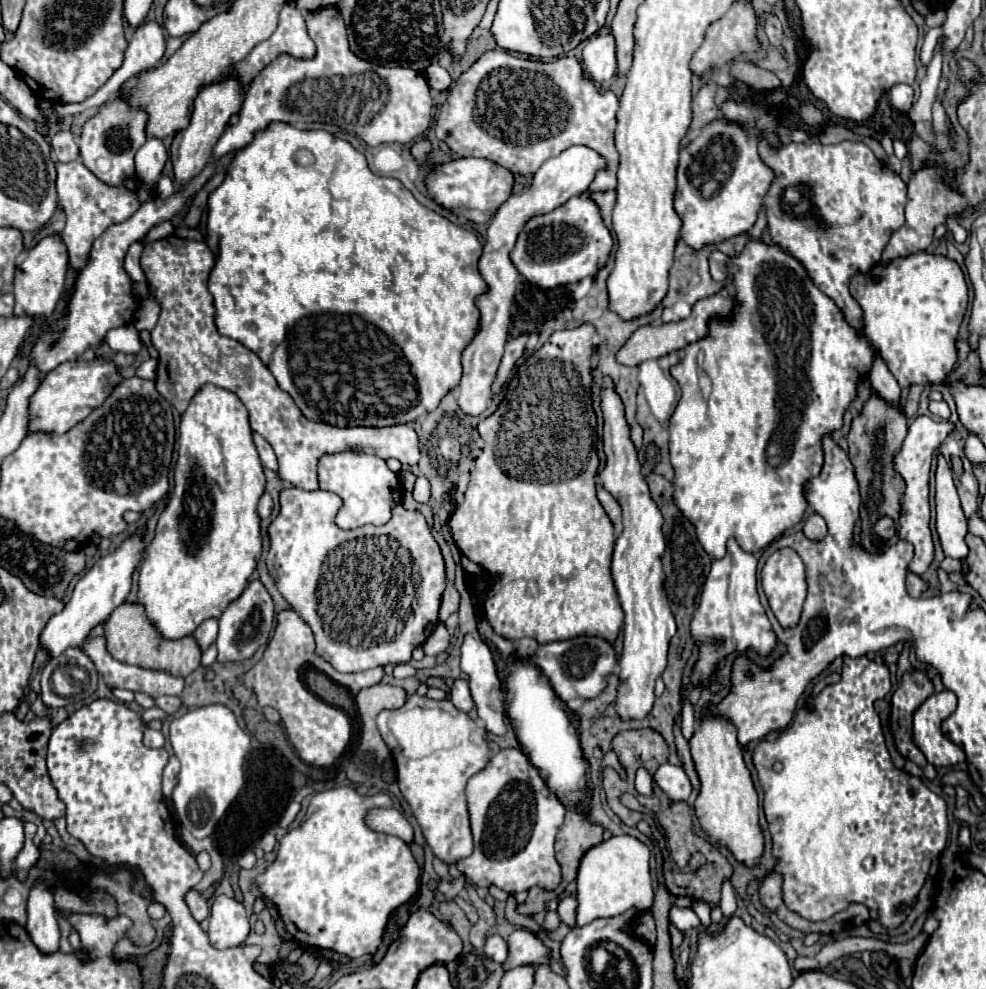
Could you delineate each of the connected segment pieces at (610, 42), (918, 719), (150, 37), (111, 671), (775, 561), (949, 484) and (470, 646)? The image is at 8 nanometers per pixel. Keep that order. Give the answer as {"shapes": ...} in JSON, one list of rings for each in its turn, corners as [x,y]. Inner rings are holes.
{"shapes":[[[[611,33],[589,37],[583,47],[583,65],[597,83],[613,79],[617,73],[615,37]]],[[[945,689],[923,701],[913,715],[913,743],[935,767],[951,767],[965,759],[963,751],[941,733],[941,721],[949,717],[955,707],[955,693]]],[[[147,21],[147,23],[143,23],[143,25],[139,25],[139,27],[135,29],[135,33],[133,33],[133,37],[131,37],[131,41],[129,41],[129,47],[127,47],[127,51],[125,51],[125,61],[123,61],[123,65],[113,73],[113,77],[111,77],[93,97],[89,97],[89,99],[83,101],[83,103],[57,103],[57,105],[53,105],[51,109],[53,109],[55,113],[59,113],[59,115],[75,115],[75,113],[83,113],[83,111],[85,111],[85,113],[89,113],[89,111],[95,113],[105,101],[109,101],[109,99],[115,97],[115,93],[119,91],[119,87],[121,87],[129,77],[135,77],[137,73],[155,67],[155,65],[161,61],[163,53],[165,53],[165,31],[163,31],[163,27],[161,27],[159,23]]],[[[103,635],[89,637],[83,643],[83,651],[95,663],[99,675],[105,679],[107,687],[123,687],[129,691],[143,691],[151,697],[159,695],[181,695],[183,677],[175,677],[163,669],[145,669],[113,659],[107,651],[107,641]]],[[[793,549],[775,551],[767,559],[767,563],[761,571],[761,585],[763,585],[763,591],[769,599],[769,607],[771,607],[773,615],[777,617],[777,621],[781,623],[781,627],[795,627],[795,623],[799,623],[801,607],[803,607],[805,593],[807,593],[805,567],[803,567],[803,561],[799,559],[799,555]]],[[[941,453],[937,455],[935,481],[937,481],[937,487],[935,487],[935,511],[937,511],[935,527],[937,527],[939,539],[941,539],[943,551],[945,551],[945,555],[949,555],[953,559],[963,559],[967,555],[967,543],[965,543],[967,517],[963,515],[959,495],[953,485],[951,469],[945,463]]],[[[471,635],[465,637],[463,647],[461,647],[461,669],[469,677],[469,687],[471,695],[479,713],[479,719],[485,723],[485,729],[493,735],[505,735],[505,705],[503,705],[503,691],[501,691],[501,681],[497,677],[497,669],[493,663],[493,655],[489,647],[483,641],[473,639]]]]}

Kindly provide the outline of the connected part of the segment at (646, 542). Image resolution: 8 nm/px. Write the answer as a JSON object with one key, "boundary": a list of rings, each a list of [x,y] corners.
{"boundary":[[[605,379],[603,389],[603,445],[607,453],[605,469],[599,473],[601,485],[617,499],[623,507],[623,533],[615,543],[613,551],[613,581],[621,607],[625,611],[623,627],[623,651],[619,659],[619,693],[617,693],[617,715],[621,719],[641,719],[653,707],[653,687],[657,677],[667,667],[667,645],[675,635],[675,619],[671,615],[667,597],[663,593],[663,569],[661,553],[665,549],[665,537],[661,533],[663,517],[659,507],[649,495],[645,477],[641,475],[641,463],[629,437],[629,425],[625,421],[623,403],[613,389],[613,383]]]}

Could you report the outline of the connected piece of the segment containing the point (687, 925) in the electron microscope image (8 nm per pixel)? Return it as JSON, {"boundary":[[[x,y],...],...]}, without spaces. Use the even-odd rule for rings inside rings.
{"boundary":[[[673,907],[669,913],[669,921],[681,929],[681,931],[691,931],[691,929],[699,929],[699,917],[695,915],[693,909],[681,909],[681,907]]]}

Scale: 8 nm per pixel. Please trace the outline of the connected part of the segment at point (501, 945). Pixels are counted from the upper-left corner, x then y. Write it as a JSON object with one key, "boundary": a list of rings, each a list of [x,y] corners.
{"boundary":[[[489,935],[485,943],[485,955],[497,963],[505,963],[507,959],[507,943],[499,935]]]}

